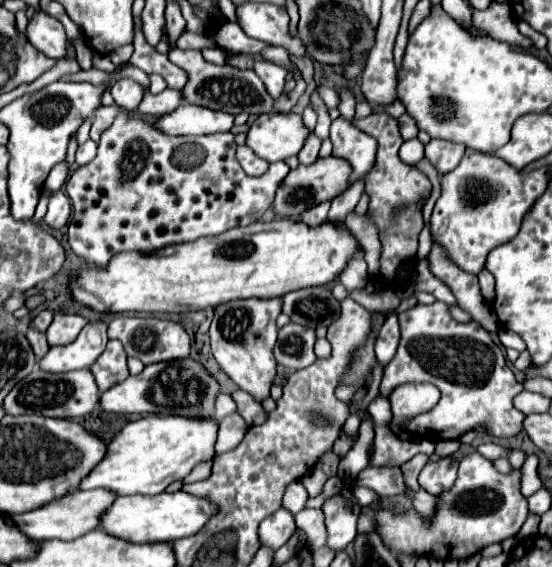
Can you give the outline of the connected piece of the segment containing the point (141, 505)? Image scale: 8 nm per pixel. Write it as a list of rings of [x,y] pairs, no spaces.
[[[178,490],[172,494],[162,492],[158,496],[120,496],[116,498],[108,514],[104,514],[100,526],[112,536],[118,536],[136,544],[168,542],[168,540],[178,540],[178,538],[198,534],[206,526],[206,522],[218,512],[220,512],[220,506],[210,498],[194,496],[184,490]]]

